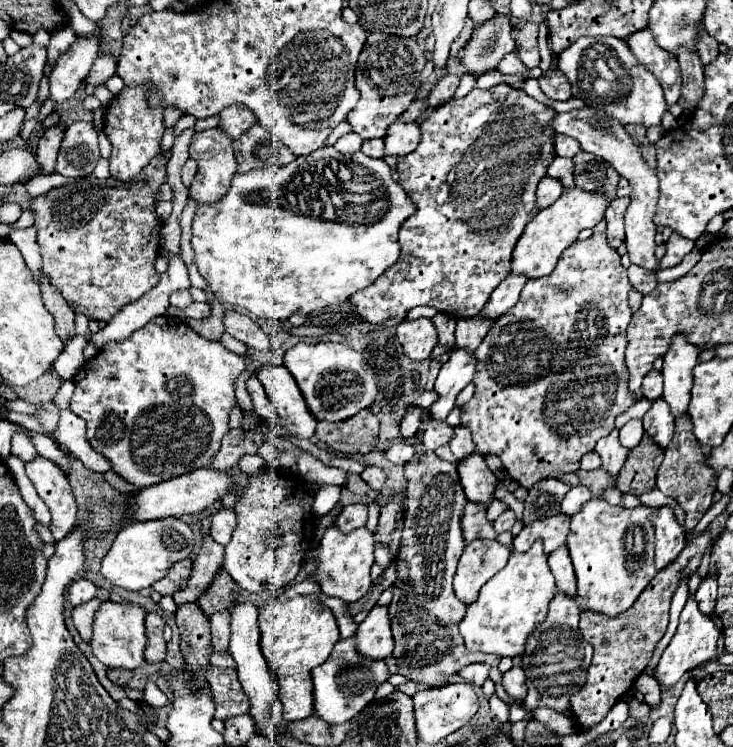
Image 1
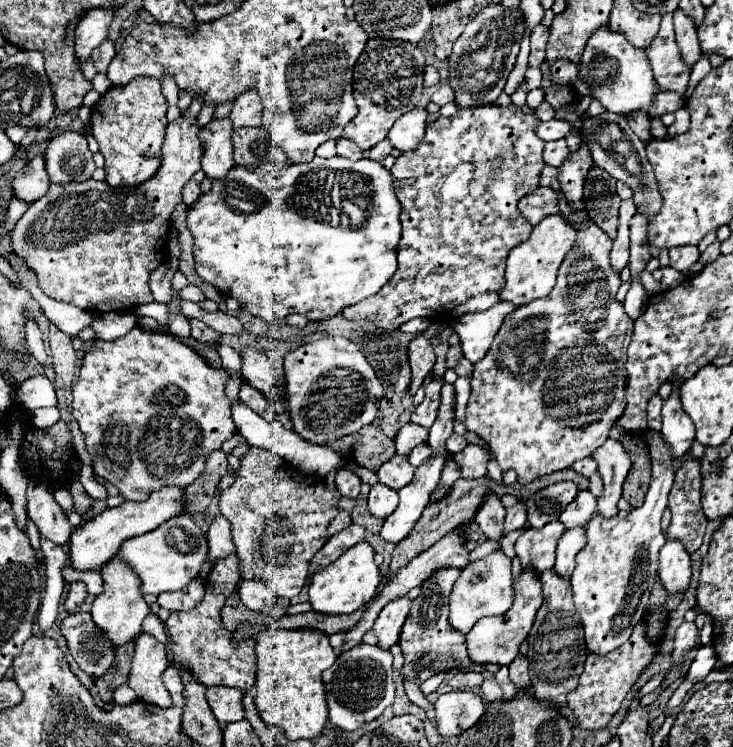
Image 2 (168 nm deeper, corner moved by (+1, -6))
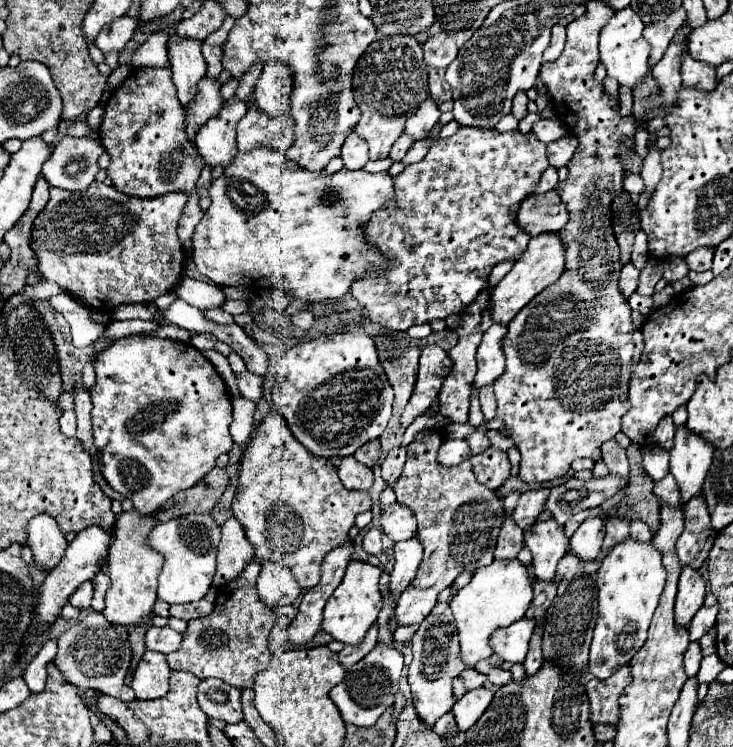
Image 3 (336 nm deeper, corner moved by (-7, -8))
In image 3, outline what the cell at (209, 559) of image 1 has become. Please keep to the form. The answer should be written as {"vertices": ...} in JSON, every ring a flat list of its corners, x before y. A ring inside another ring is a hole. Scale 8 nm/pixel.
{"vertices":[[251,561,241,573,241,577,225,585,217,591,217,603,211,615,203,619,189,621,187,631,183,633,181,647,167,655,167,663,171,669,177,671,189,671,197,679,217,677,233,687,253,687,255,677,267,669,271,661,271,653,267,649,269,633,275,625,275,613,271,607,267,607,255,591,257,575,261,571,261,565]]}

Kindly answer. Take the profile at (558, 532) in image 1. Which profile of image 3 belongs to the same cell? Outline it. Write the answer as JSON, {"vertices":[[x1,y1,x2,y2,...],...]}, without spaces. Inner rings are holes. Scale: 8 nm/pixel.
{"vertices":[[553,519,539,521,525,531,525,545,533,555,535,577,551,581,559,559,569,551,569,539,565,537,563,527]]}

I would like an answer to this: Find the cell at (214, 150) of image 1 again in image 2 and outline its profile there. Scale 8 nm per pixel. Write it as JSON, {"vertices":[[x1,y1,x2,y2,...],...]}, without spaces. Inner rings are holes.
{"vertices":[[229,117,211,121,199,131,199,141,203,147,201,169,211,181,223,179,227,171,235,165,231,137,233,137,233,127,231,127]]}

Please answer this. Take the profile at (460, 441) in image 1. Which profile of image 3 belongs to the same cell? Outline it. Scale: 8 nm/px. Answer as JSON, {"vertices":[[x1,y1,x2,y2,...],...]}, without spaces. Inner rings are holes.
{"vertices":[[495,447,487,449,487,453,473,455,471,463,477,481,489,489,499,489,511,475,511,463,507,459,507,453]]}

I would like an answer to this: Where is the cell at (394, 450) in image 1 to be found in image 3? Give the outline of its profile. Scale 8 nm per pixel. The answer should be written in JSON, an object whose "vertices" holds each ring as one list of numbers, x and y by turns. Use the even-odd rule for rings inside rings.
{"vertices":[[447,439,443,449,439,449,439,463,443,465,459,465,471,457,471,449,465,439]]}

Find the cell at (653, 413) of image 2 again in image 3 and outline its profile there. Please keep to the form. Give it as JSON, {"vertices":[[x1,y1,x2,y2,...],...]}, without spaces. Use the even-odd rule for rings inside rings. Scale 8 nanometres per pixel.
{"vertices":[[665,417,661,423,659,423,659,429,655,431,655,441,661,449,665,451,671,451,673,447,673,437,675,437,675,425,671,421,671,417]]}

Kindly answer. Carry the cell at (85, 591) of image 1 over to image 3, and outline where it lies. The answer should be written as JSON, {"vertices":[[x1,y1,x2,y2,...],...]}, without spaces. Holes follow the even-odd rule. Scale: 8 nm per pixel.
{"vertices":[[85,581,77,587,77,591,71,595,69,603,81,611,87,611,91,607,91,599,93,599,93,583]]}

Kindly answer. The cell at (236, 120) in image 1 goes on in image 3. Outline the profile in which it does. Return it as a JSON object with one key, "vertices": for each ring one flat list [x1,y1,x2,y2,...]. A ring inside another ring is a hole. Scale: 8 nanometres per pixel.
{"vertices":[[269,61,255,85,255,103,267,115,279,115,289,111,289,99,293,91,293,71,283,61]]}

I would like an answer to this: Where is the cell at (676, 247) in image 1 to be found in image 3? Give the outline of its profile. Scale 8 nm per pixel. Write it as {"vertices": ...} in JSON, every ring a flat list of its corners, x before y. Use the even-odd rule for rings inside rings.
{"vertices":[[703,247,703,249,697,249,695,253,689,253,685,257,685,261,691,271,707,271,707,269,711,269,713,253,715,253,713,247]]}

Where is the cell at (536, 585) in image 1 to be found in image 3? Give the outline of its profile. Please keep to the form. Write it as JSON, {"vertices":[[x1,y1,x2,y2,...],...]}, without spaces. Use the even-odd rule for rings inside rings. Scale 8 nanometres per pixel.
{"vertices":[[521,619,515,621,515,625,509,625,507,629,497,629,491,637,493,651,509,663,523,663,525,655,529,651,529,639,533,635,535,621]]}

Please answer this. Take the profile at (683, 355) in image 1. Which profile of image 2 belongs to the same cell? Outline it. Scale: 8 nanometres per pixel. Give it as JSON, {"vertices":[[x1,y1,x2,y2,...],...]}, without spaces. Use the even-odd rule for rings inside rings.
{"vertices":[[671,381,671,395,663,401,663,437,667,439,667,443,671,445,675,457,683,457,683,453,687,453,687,449,691,447,693,439,695,439,695,427,691,423,691,419,685,415,683,407,681,407,681,397,679,397,679,387,681,381]]}

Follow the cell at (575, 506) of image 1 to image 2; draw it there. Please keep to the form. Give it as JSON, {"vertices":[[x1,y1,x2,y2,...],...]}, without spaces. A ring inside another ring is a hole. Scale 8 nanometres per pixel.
{"vertices":[[579,491,577,497,565,507,565,511,559,515,559,521,567,527,573,529,577,525,585,525,587,519,597,511,597,499,589,491]]}

